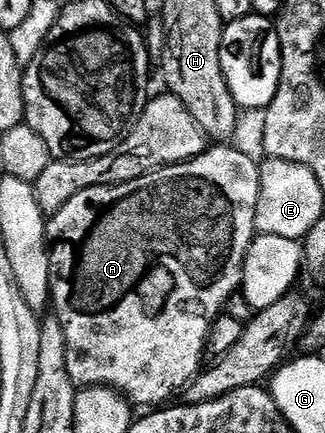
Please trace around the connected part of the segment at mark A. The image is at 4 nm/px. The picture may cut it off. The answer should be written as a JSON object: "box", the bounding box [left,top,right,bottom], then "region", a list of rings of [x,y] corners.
{"box":[55,145,260,409],"region":[[[212,145],[203,155],[196,155],[184,163],[176,163],[173,167],[163,167],[146,177],[138,177],[129,183],[119,183],[120,191],[112,191],[112,195],[124,195],[108,215],[104,215],[104,223],[96,227],[96,235],[84,237],[85,249],[83,260],[79,265],[79,282],[76,283],[76,295],[60,295],[60,311],[55,315],[58,326],[64,332],[66,349],[66,369],[70,373],[77,388],[109,387],[119,392],[137,408],[152,409],[157,405],[169,402],[172,394],[183,392],[202,371],[200,358],[205,358],[208,330],[212,327],[217,315],[225,310],[228,298],[239,292],[242,287],[242,266],[244,254],[248,251],[257,234],[256,206],[260,192],[260,168],[258,163],[250,160],[233,145]]]}

